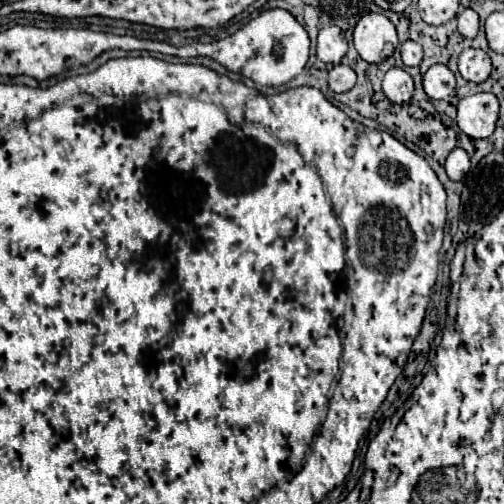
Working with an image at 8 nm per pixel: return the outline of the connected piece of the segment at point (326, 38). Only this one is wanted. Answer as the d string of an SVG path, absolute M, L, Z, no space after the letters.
M326 26L320 30L316 54L322 62L340 64L340 60L344 58L346 52L348 52L348 40L338 26Z

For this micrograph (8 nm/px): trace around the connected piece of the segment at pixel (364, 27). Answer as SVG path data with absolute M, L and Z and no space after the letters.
M374 12L362 16L354 28L354 46L370 64L392 56L398 46L398 34L392 20Z

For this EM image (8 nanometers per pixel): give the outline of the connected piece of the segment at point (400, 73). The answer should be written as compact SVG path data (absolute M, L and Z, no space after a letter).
M390 68L384 74L382 88L384 88L384 94L388 96L388 100L394 102L394 104L408 102L412 98L412 94L414 94L412 76L404 68Z

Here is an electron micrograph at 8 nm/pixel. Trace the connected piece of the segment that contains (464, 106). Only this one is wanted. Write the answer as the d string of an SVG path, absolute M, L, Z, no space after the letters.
M492 92L474 94L458 102L458 126L470 138L488 138L496 130L500 104Z

